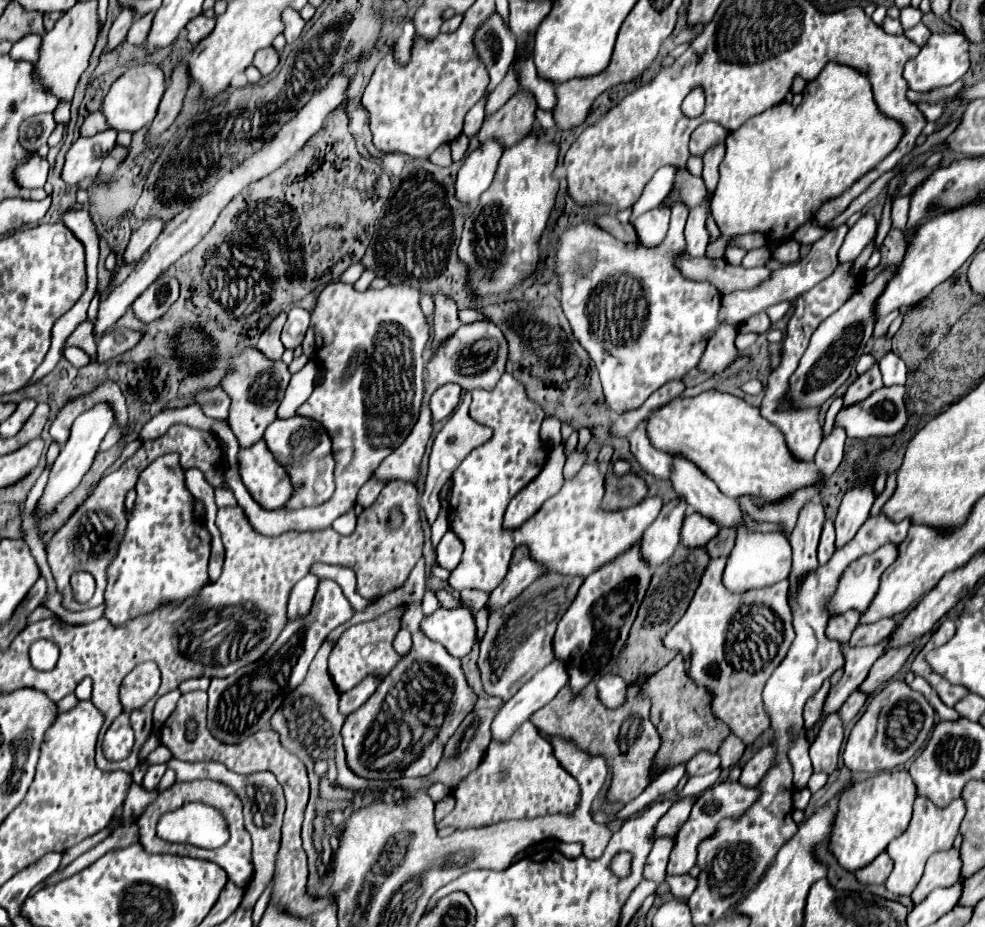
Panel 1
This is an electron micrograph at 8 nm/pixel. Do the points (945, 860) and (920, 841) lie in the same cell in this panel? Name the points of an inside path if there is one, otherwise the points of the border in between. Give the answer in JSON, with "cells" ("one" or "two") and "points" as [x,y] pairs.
{"cells":"two","points":[[911,896],[912,891],[918,885],[918,881],[922,878],[927,860],[934,853],[947,851],[953,847]]}

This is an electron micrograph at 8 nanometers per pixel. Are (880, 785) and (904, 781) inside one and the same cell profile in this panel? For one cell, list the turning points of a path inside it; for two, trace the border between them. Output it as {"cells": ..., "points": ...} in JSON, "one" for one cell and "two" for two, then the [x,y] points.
{"cells":"one","points":[[891,795]]}

